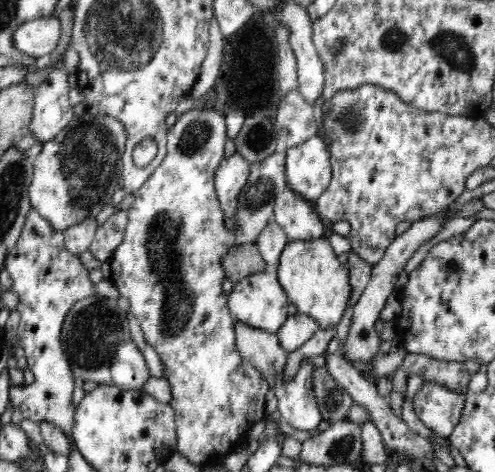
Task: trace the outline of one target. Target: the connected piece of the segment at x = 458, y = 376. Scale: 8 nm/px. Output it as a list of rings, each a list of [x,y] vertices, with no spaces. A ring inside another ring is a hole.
[[[407,353],[402,364],[392,374],[389,386],[389,405],[396,417],[402,416],[403,396],[406,392],[406,377],[409,374],[417,374],[424,381],[434,381],[446,386],[446,389],[456,393],[468,392],[470,372],[464,362],[445,361],[432,358],[427,354]]]

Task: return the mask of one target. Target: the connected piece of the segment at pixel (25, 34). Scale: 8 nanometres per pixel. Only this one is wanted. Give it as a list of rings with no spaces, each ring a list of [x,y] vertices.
[[[40,17],[26,21],[13,34],[13,45],[26,56],[40,58],[50,54],[60,40],[60,20],[58,17]]]

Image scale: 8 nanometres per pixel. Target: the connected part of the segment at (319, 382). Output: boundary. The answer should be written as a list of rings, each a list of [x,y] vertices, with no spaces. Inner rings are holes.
[[[316,367],[312,373],[313,393],[315,394],[322,420],[338,421],[353,405],[348,391],[325,369]]]

